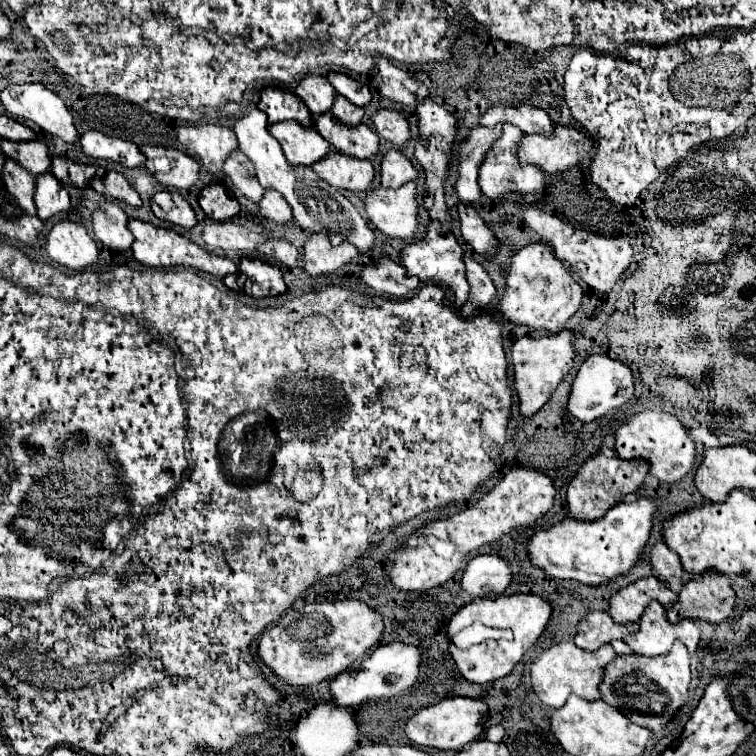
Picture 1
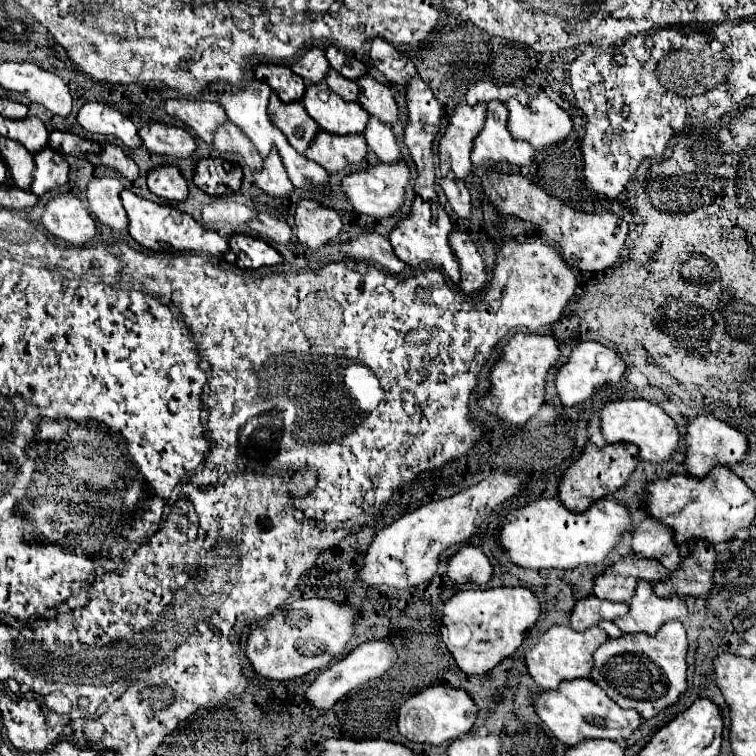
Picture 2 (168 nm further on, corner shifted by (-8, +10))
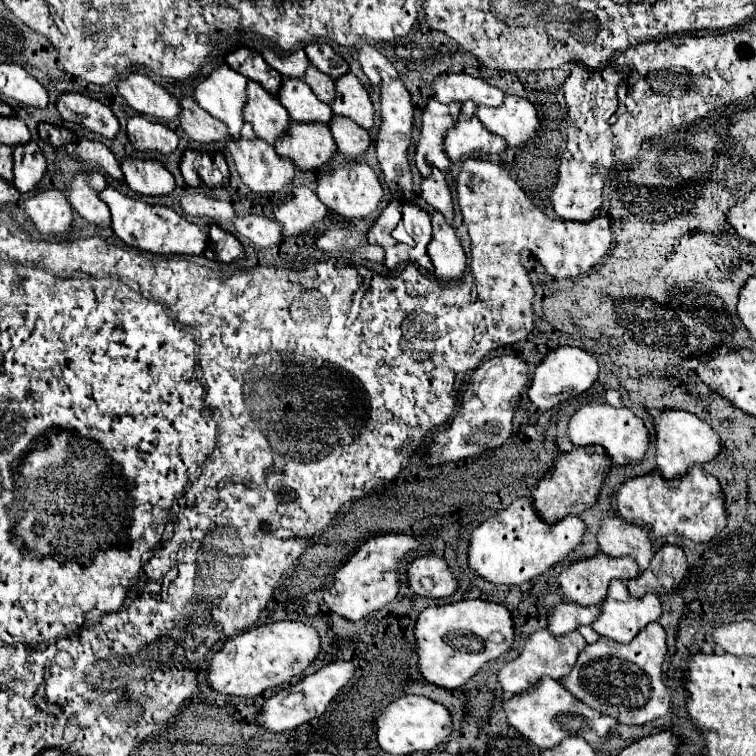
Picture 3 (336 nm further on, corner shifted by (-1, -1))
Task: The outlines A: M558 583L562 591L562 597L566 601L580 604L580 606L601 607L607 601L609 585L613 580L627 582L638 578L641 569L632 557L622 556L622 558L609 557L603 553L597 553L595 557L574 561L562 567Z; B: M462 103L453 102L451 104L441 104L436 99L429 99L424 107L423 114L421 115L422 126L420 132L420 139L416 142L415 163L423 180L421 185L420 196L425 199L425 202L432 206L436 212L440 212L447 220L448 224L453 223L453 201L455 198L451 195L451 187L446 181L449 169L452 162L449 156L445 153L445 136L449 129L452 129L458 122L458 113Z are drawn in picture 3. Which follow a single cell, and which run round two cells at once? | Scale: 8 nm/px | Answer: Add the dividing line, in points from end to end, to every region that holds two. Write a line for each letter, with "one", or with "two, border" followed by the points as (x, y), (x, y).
A: one
B: two, border (447, 174), (434, 166), (429, 174), (423, 177)

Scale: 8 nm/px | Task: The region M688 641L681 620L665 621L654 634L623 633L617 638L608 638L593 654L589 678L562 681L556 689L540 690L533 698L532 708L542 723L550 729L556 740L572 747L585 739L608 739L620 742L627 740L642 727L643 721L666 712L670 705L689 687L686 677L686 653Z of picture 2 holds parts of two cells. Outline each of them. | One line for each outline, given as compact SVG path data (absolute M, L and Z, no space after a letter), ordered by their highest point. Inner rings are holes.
M681 620L665 621L659 625L654 634L623 633L617 638L608 638L593 654L592 671L589 678L606 692L606 695L623 709L636 709L642 720L651 720L661 712L666 712L670 705L678 701L678 697L689 687L686 677L686 653L688 641Z
M590 678L562 681L556 689L540 690L533 698L533 712L550 729L556 740L572 747L585 739L627 740L642 727L643 721L636 709L623 709Z

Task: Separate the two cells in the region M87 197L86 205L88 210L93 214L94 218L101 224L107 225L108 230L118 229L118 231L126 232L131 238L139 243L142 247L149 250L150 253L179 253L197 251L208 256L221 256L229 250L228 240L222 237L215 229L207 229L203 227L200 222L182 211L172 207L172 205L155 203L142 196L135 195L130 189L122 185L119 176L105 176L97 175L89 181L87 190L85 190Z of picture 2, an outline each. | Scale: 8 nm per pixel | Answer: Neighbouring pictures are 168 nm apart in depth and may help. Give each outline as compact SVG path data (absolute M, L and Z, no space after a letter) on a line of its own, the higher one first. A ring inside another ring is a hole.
M97 175L89 181L85 190L88 210L110 231L118 229L124 233L128 227L127 213L120 199L120 190L124 188L119 176Z
M130 189L120 190L120 199L127 213L126 233L150 253L179 253L197 251L208 256L221 256L229 250L228 240L215 229L207 229L200 222L172 205L155 203L142 196L135 195Z

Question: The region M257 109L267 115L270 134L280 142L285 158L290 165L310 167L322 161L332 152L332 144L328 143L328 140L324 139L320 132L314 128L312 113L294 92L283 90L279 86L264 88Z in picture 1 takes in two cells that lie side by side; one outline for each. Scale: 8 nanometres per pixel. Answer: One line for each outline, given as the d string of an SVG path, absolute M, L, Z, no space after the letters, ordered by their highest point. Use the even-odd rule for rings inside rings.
M279 86L264 88L257 109L267 115L269 125L293 121L304 128L314 127L313 115L302 99Z
M293 121L269 125L268 129L280 145L286 160L294 167L310 167L329 155L333 148L314 127L301 127Z

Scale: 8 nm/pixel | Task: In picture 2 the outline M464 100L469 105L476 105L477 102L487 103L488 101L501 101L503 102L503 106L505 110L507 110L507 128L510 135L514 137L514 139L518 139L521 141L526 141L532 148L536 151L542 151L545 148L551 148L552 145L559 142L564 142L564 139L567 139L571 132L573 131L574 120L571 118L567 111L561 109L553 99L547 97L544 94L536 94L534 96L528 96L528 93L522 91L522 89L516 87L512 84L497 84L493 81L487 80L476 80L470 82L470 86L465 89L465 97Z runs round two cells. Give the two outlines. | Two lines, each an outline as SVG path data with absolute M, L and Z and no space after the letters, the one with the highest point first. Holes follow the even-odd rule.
M476 80L470 82L470 86L465 89L464 100L469 105L476 105L477 102L487 103L488 101L509 101L517 99L520 103L529 101L528 93L512 84L497 84L493 81Z
M544 94L529 96L529 101L525 104L511 98L509 101L504 101L503 106L507 110L507 128L510 135L514 139L528 142L536 151L542 151L545 148L551 148L555 143L564 142L575 127L574 120L569 113Z

